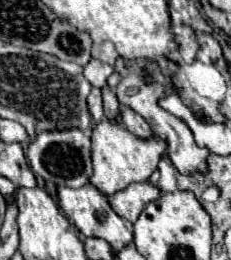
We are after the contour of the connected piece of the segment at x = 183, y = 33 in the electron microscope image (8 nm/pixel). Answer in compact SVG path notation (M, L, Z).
M173 25L173 35L175 35L175 43L177 43L177 51L179 51L181 59L185 63L193 63L195 53L197 53L193 29L187 27L187 25Z

